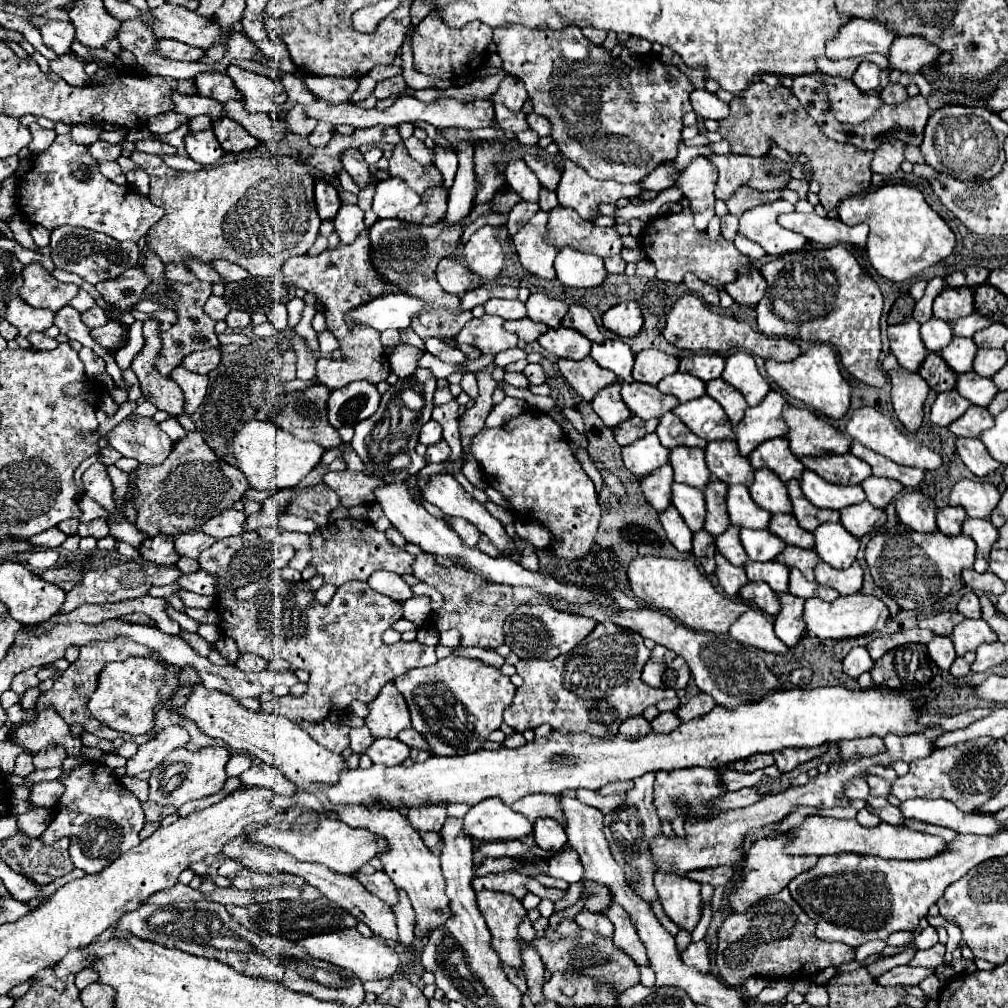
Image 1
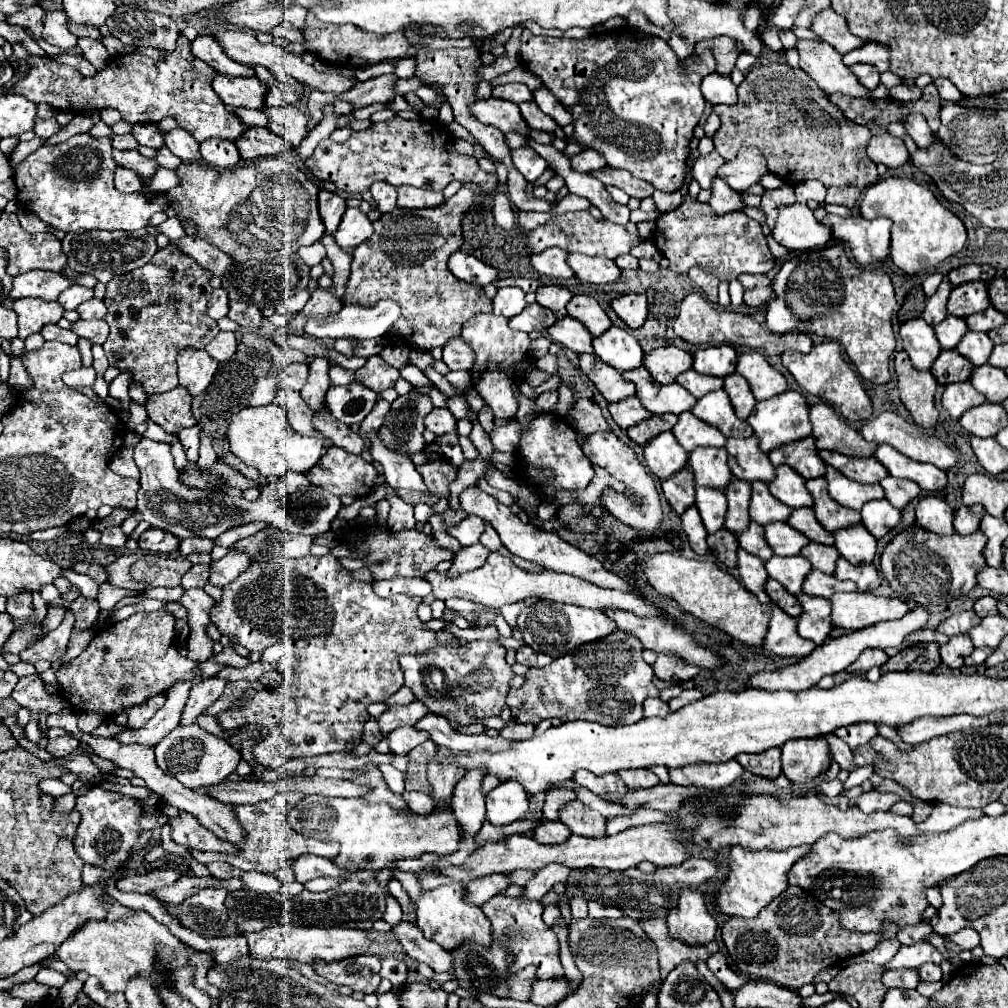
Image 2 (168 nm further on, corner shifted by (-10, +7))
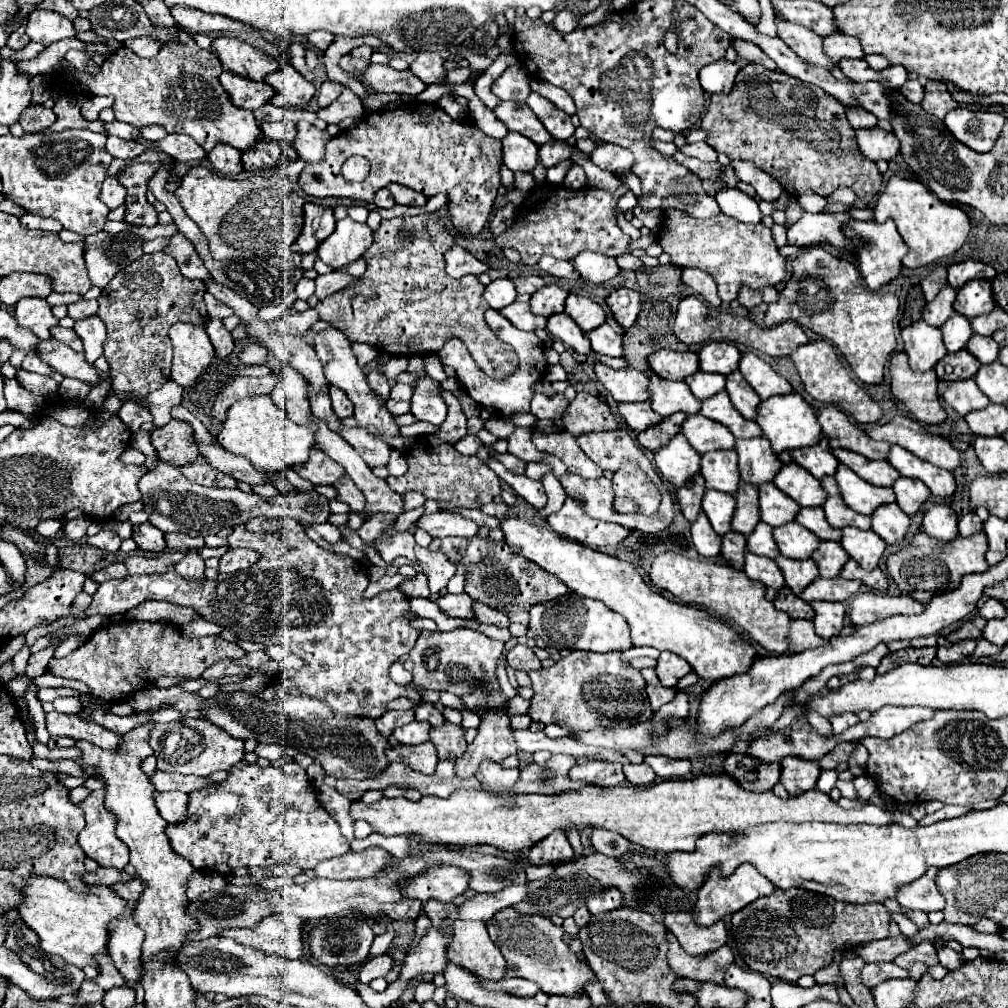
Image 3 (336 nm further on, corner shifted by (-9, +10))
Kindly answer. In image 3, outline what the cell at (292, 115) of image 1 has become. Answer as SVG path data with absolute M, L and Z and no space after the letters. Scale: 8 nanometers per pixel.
M324 81L322 87L320 87L320 91L318 91L318 99L316 99L318 107L320 107L320 109L328 107L328 105L342 93L342 89L344 89L342 83L336 83L336 81Z

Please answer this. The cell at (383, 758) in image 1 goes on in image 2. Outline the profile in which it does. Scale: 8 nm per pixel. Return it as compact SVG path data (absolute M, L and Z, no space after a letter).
M401 726L397 730L393 730L387 740L389 740L389 748L393 754L409 754L415 746L419 746L421 742L425 742L429 738L429 734L425 730L417 730L415 726Z

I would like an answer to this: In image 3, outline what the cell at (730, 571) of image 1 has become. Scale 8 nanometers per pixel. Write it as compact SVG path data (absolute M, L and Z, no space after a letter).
M750 551L746 553L744 573L746 573L746 577L764 583L764 587L766 587L766 599L768 599L768 601L772 601L774 595L776 595L776 591L784 585L782 571L774 565L774 561L768 559L768 557L754 555L754 553L750 553Z

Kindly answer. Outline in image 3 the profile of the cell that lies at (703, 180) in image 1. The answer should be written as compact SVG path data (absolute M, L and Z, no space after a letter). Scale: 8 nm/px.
M738 187L724 189L724 191L716 193L716 201L718 201L722 213L726 213L742 223L760 223L760 219L762 219L756 199L752 199Z

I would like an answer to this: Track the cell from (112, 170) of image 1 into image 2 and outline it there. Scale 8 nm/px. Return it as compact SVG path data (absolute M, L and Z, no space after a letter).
M117 166L117 170L115 170L115 188L119 188L119 192L131 194L131 192L137 192L141 186L143 184L139 182L139 178L137 178L135 172Z

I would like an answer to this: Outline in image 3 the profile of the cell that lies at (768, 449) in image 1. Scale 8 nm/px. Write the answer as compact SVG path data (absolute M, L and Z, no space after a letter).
M822 437L820 443L816 443L812 447L792 449L790 459L794 463L798 463L800 467L804 467L806 471L810 471L816 479L834 475L834 469L838 467L838 461L834 461L834 457L830 457L830 447L828 447L826 437Z

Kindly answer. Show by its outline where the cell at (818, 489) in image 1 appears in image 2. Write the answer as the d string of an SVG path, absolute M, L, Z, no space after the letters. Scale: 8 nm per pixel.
M827 466L827 484L829 484L829 494L833 500L837 500L841 506L851 508L851 510L861 510L863 504L883 498L885 492L879 484L859 484L853 480L847 480L843 474L839 474L835 468Z

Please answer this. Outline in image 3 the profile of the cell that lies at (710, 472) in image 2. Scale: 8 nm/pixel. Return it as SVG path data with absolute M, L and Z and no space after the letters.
M710 451L702 455L700 473L706 479L706 489L716 489L734 495L740 485L738 477L738 455L730 451Z

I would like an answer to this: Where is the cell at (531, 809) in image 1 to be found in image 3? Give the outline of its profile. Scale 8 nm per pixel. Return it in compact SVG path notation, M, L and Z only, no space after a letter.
M598 827L592 829L590 841L592 841L592 845L596 847L598 853L606 853L606 855L612 855L612 857L624 855L630 847L628 839L624 839L620 833L608 831L608 829L598 829Z

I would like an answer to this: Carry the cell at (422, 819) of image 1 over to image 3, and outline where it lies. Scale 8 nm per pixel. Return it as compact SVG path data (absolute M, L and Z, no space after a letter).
M444 723L442 727L432 727L430 729L430 741L434 743L440 761L448 761L450 757L460 759L466 753L464 729L460 725Z

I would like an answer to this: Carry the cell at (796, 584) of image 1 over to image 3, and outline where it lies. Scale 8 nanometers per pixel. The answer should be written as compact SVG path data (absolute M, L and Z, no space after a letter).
M842 577L834 579L814 579L802 593L800 599L804 601L848 601L860 589L860 581L848 581Z

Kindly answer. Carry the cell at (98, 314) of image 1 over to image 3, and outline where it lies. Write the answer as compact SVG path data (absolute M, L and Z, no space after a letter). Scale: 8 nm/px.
M80 299L78 303L72 303L68 305L68 315L78 321L78 319L84 319L84 317L90 317L98 311L98 301L92 299L92 301L86 301L86 299Z

